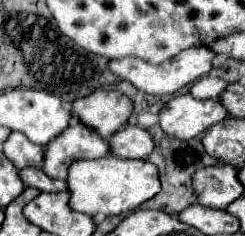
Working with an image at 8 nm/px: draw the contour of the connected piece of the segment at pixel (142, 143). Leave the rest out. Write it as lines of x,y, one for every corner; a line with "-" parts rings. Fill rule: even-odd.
130,124
116,132
110,144
112,154
118,158
148,158
156,148
152,134
148,130

